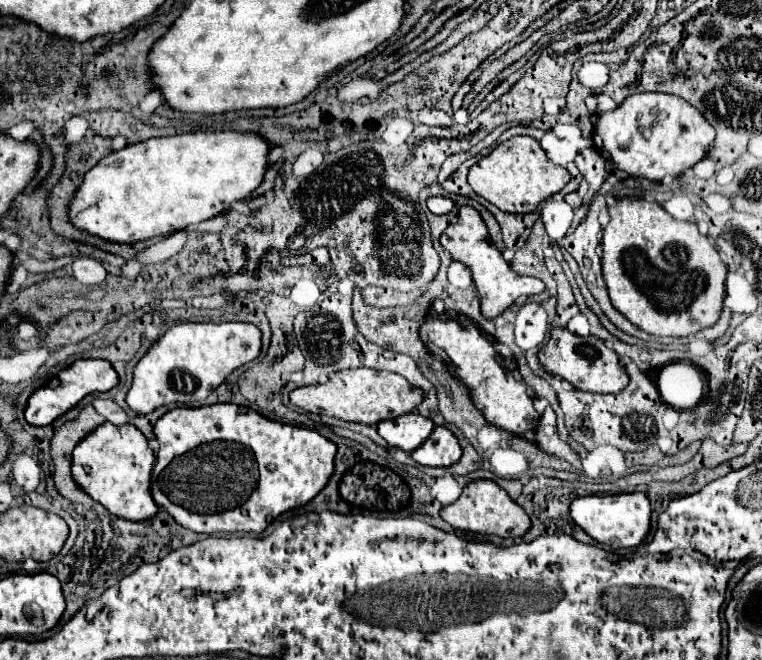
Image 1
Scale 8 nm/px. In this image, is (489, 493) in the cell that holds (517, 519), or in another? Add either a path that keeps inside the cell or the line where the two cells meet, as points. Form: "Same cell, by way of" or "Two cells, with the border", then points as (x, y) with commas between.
Same cell, by way of (501, 510)

